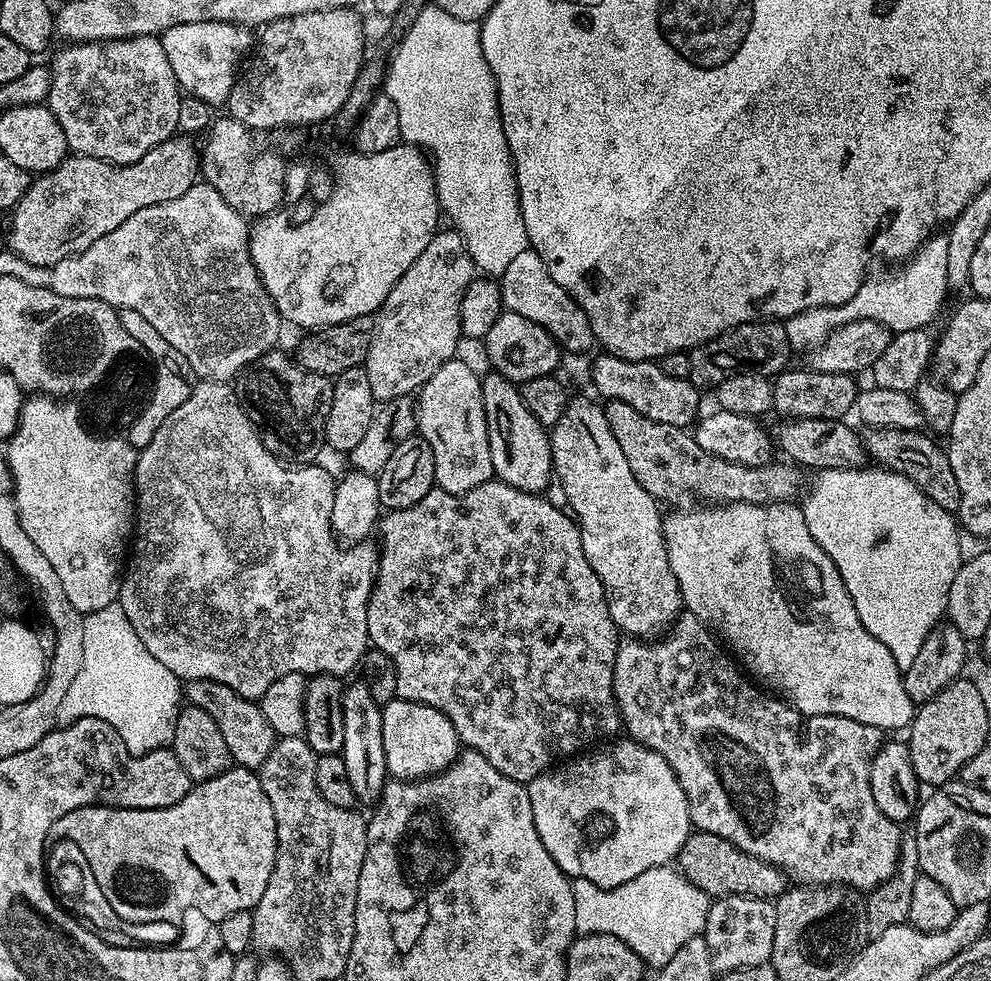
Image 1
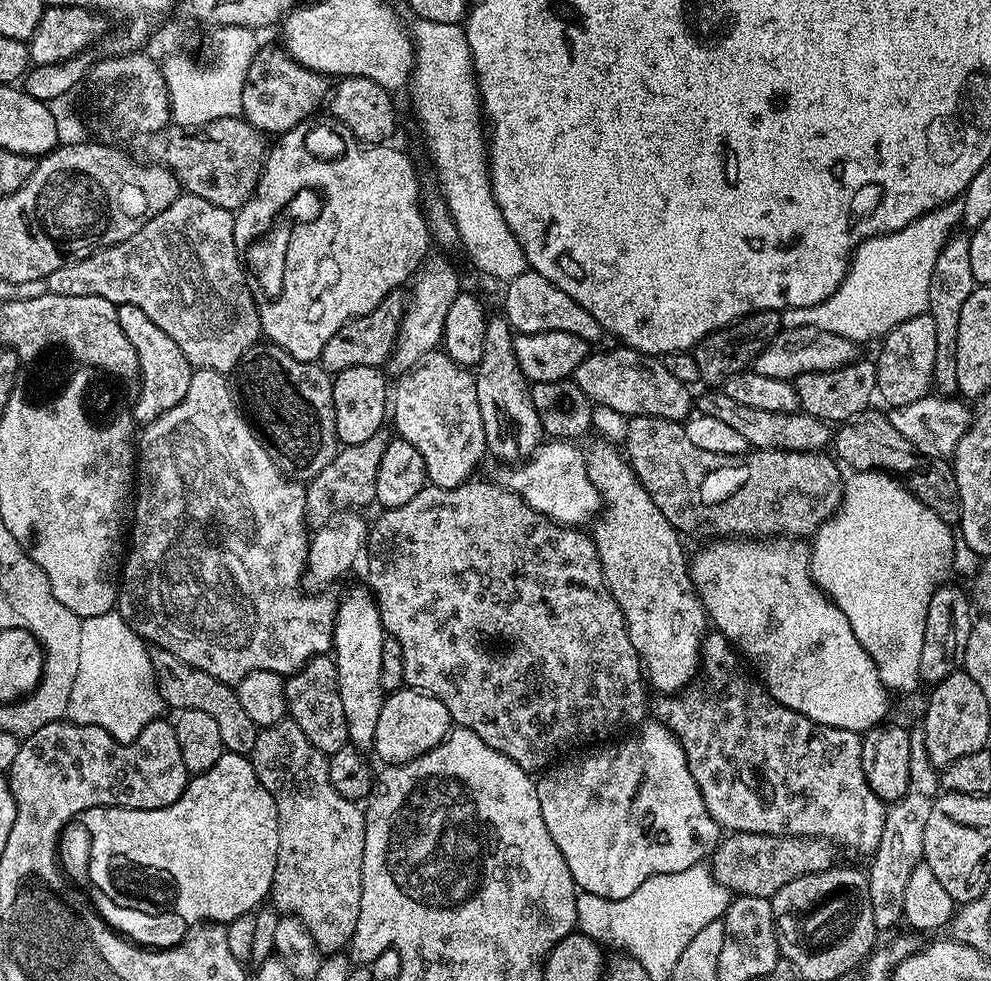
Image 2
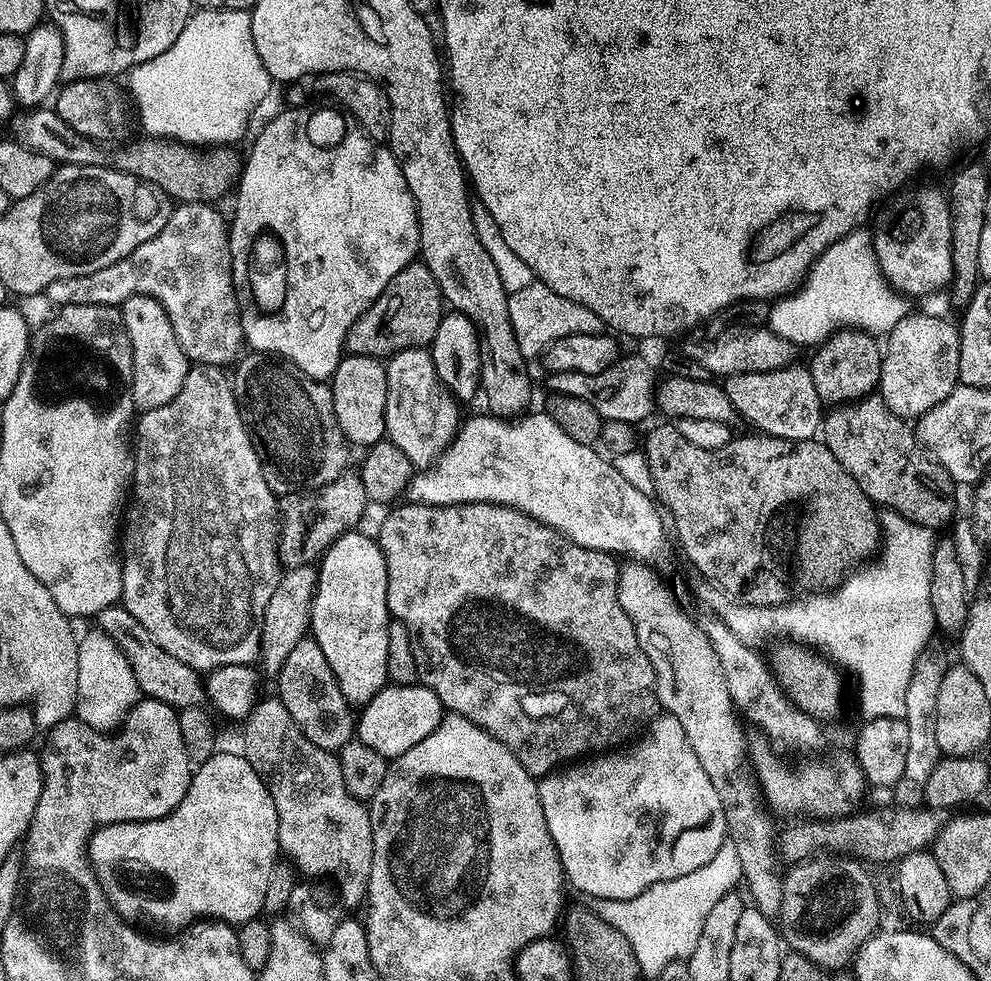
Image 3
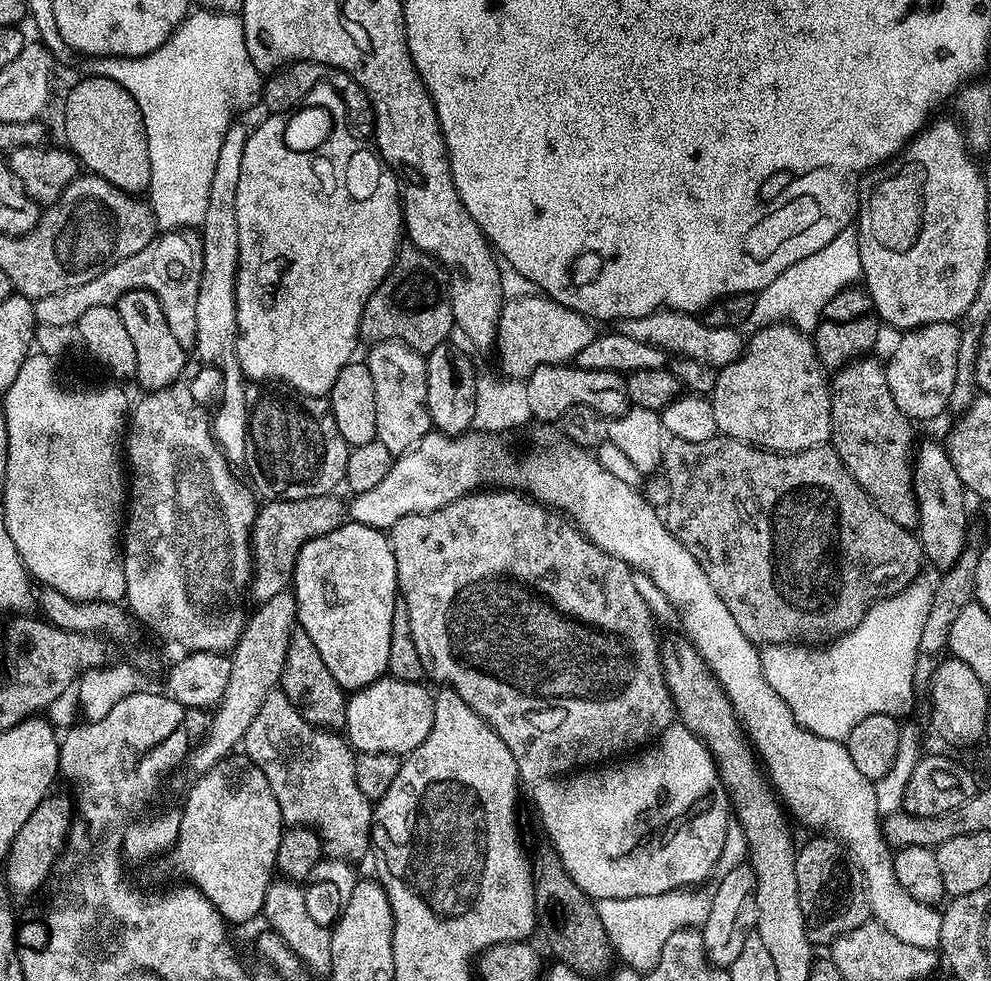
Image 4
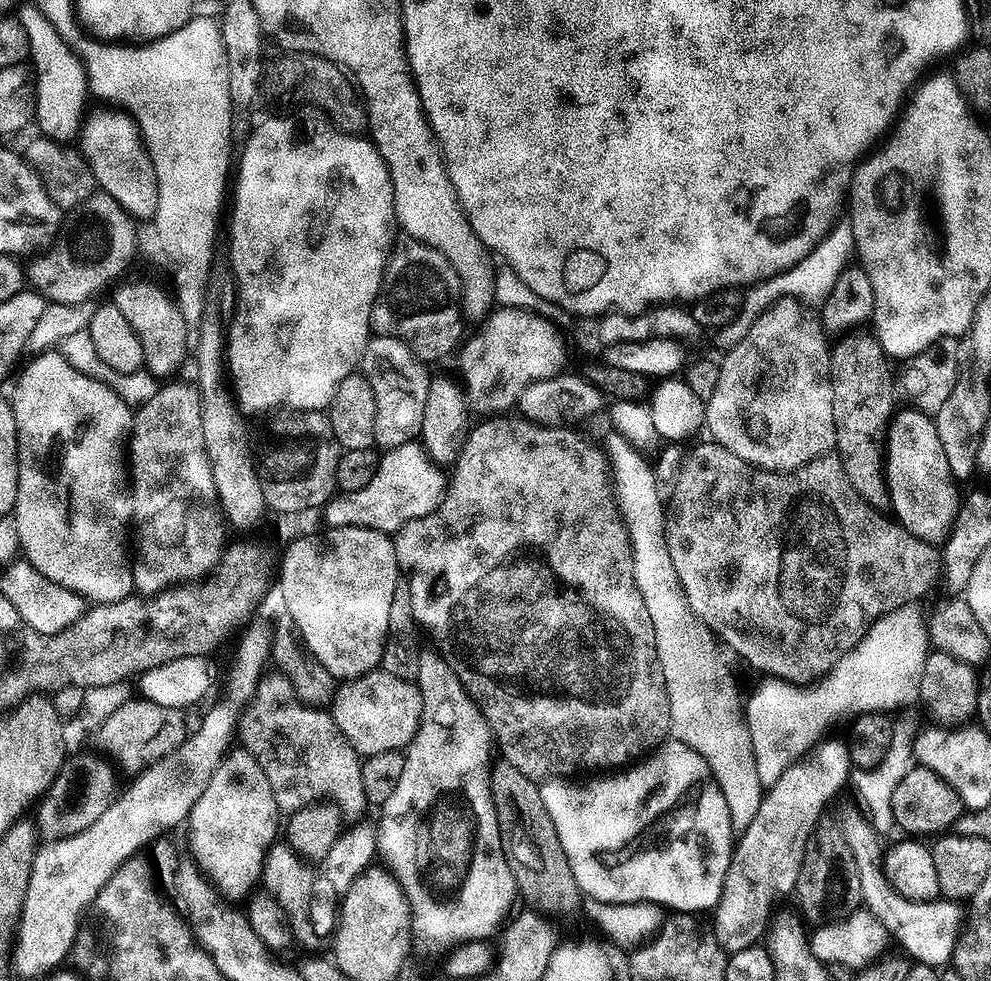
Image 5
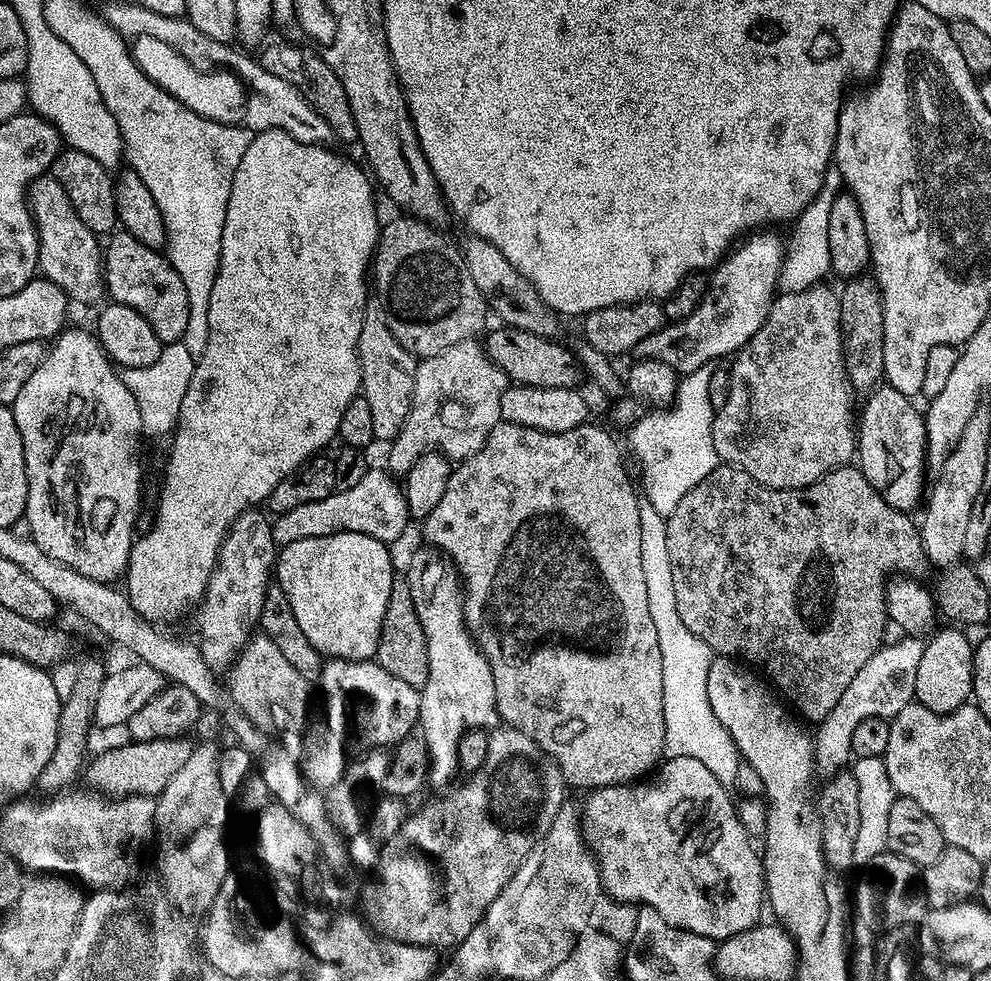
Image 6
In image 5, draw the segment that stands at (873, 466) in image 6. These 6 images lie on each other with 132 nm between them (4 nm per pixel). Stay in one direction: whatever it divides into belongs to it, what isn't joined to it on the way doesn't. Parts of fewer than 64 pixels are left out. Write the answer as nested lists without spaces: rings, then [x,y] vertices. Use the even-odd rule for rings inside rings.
[[[911,406],[901,407],[888,423],[888,435],[884,445],[884,480],[888,483],[890,512],[900,525],[928,544],[939,545],[952,533],[952,523],[960,509],[961,492],[956,490],[958,481],[946,462],[946,450],[942,450],[942,438],[938,438],[936,421],[927,412]]]

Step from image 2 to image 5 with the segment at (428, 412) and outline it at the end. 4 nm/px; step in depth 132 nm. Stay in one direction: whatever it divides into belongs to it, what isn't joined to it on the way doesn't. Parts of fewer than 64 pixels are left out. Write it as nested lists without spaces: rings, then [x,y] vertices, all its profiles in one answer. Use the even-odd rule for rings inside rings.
[[[373,335],[368,341],[362,361],[362,374],[374,390],[374,438],[380,450],[413,443],[420,435],[422,414],[426,410],[428,382],[425,361],[419,360],[398,338]]]

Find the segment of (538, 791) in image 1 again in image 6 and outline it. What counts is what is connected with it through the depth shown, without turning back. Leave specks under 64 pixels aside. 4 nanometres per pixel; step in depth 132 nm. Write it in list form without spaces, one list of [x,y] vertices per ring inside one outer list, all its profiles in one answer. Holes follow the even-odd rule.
[[[681,756],[665,759],[648,782],[648,788],[639,788],[641,785],[633,782],[630,784],[615,784],[609,788],[597,788],[587,793],[588,801],[585,802],[584,808],[582,807],[582,824],[585,829],[592,828],[595,824],[600,827],[600,833],[596,836],[596,844],[594,843],[594,855],[600,866],[600,883],[603,891],[616,900],[624,900],[627,904],[647,906],[658,910],[658,914],[662,914],[662,918],[666,918],[666,922],[670,922],[670,926],[697,932],[717,942],[725,940],[728,936],[733,936],[736,932],[756,927],[762,920],[760,907],[763,909],[766,904],[764,862],[763,859],[757,858],[757,845],[755,848],[752,845],[755,844],[753,837],[746,834],[746,830],[740,821],[737,805],[734,800],[732,804],[731,798],[728,797],[729,789],[720,784],[710,774],[710,770],[706,766],[697,764],[694,758],[682,758]]]

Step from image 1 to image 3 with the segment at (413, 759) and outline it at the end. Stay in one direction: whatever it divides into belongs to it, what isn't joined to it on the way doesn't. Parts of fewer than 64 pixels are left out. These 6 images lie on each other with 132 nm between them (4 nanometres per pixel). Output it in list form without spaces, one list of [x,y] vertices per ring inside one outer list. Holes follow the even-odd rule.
[[[389,683],[368,704],[358,712],[355,735],[370,750],[378,750],[386,758],[395,758],[406,754],[410,746],[418,746],[426,734],[433,732],[444,719],[446,709],[437,696],[423,684]]]

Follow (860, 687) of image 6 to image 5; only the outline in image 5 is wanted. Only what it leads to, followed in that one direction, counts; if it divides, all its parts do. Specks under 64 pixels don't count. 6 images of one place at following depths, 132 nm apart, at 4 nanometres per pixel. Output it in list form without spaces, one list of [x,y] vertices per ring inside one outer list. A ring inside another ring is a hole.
[[[825,738],[801,760],[795,760],[786,770],[786,774],[782,774],[782,778],[778,778],[778,782],[774,782],[774,786],[765,791],[758,806],[758,814],[754,814],[754,822],[750,822],[750,826],[746,826],[746,830],[739,833],[735,841],[730,870],[723,885],[724,890],[714,909],[714,931],[725,952],[731,954],[738,950],[746,950],[759,945],[765,939],[774,916],[772,903],[775,902],[776,895],[783,888],[795,889],[808,839],[812,837],[812,831],[816,829],[820,817],[825,815],[827,808],[824,807],[839,794],[843,784],[845,787],[849,783],[852,771],[852,759],[848,753],[847,743],[843,739]]]

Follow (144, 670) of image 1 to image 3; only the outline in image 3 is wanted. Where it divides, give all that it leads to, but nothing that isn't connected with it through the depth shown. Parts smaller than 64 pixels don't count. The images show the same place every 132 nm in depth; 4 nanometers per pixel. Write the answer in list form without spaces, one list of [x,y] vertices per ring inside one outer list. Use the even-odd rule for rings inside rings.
[[[94,630],[79,637],[78,694],[75,715],[99,732],[111,733],[124,723],[128,711],[133,708],[142,693],[134,678],[134,670],[124,657],[124,651],[101,630]]]

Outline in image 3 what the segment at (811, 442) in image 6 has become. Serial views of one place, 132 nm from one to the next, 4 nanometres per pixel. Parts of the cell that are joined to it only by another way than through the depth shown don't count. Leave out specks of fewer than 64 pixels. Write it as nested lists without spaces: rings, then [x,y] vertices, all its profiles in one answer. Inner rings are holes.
[[[789,366],[758,374],[738,374],[727,377],[722,386],[726,390],[726,398],[734,402],[734,410],[738,410],[741,419],[750,420],[756,427],[753,429],[765,436],[810,440],[821,431],[822,405],[807,367]]]

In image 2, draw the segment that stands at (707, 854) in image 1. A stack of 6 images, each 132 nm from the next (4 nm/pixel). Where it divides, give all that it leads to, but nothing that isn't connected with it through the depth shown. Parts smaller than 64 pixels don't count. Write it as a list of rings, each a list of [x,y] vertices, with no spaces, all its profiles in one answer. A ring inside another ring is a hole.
[[[733,832],[725,835],[712,851],[710,871],[729,893],[771,898],[778,890],[782,890],[782,886],[786,886],[786,882],[794,882],[794,878],[833,867],[837,863],[835,851],[837,849],[820,836],[771,836]]]

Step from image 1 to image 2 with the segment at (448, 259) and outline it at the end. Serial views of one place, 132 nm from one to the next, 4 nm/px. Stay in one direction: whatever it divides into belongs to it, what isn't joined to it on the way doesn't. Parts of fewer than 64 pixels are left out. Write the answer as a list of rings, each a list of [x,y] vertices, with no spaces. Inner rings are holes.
[[[436,260],[432,265],[430,264],[415,277],[411,285],[412,296],[410,292],[406,300],[406,311],[400,323],[400,332],[396,335],[396,346],[392,349],[391,356],[388,357],[386,368],[389,373],[409,372],[425,356],[441,347],[446,326],[446,310],[450,310],[454,298],[462,290],[462,284],[460,284],[459,274],[446,261]]]

